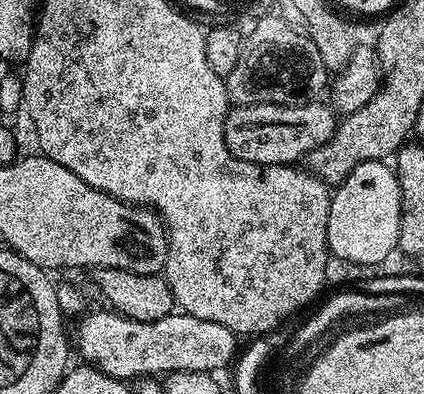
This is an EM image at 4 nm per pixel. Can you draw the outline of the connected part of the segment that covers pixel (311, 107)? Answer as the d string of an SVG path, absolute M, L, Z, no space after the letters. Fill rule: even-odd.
M324 100L303 102L300 106L278 104L233 105L226 116L226 148L238 160L263 166L291 166L307 159L308 153L330 140L338 125L338 115ZM300 158L300 159L299 159Z

